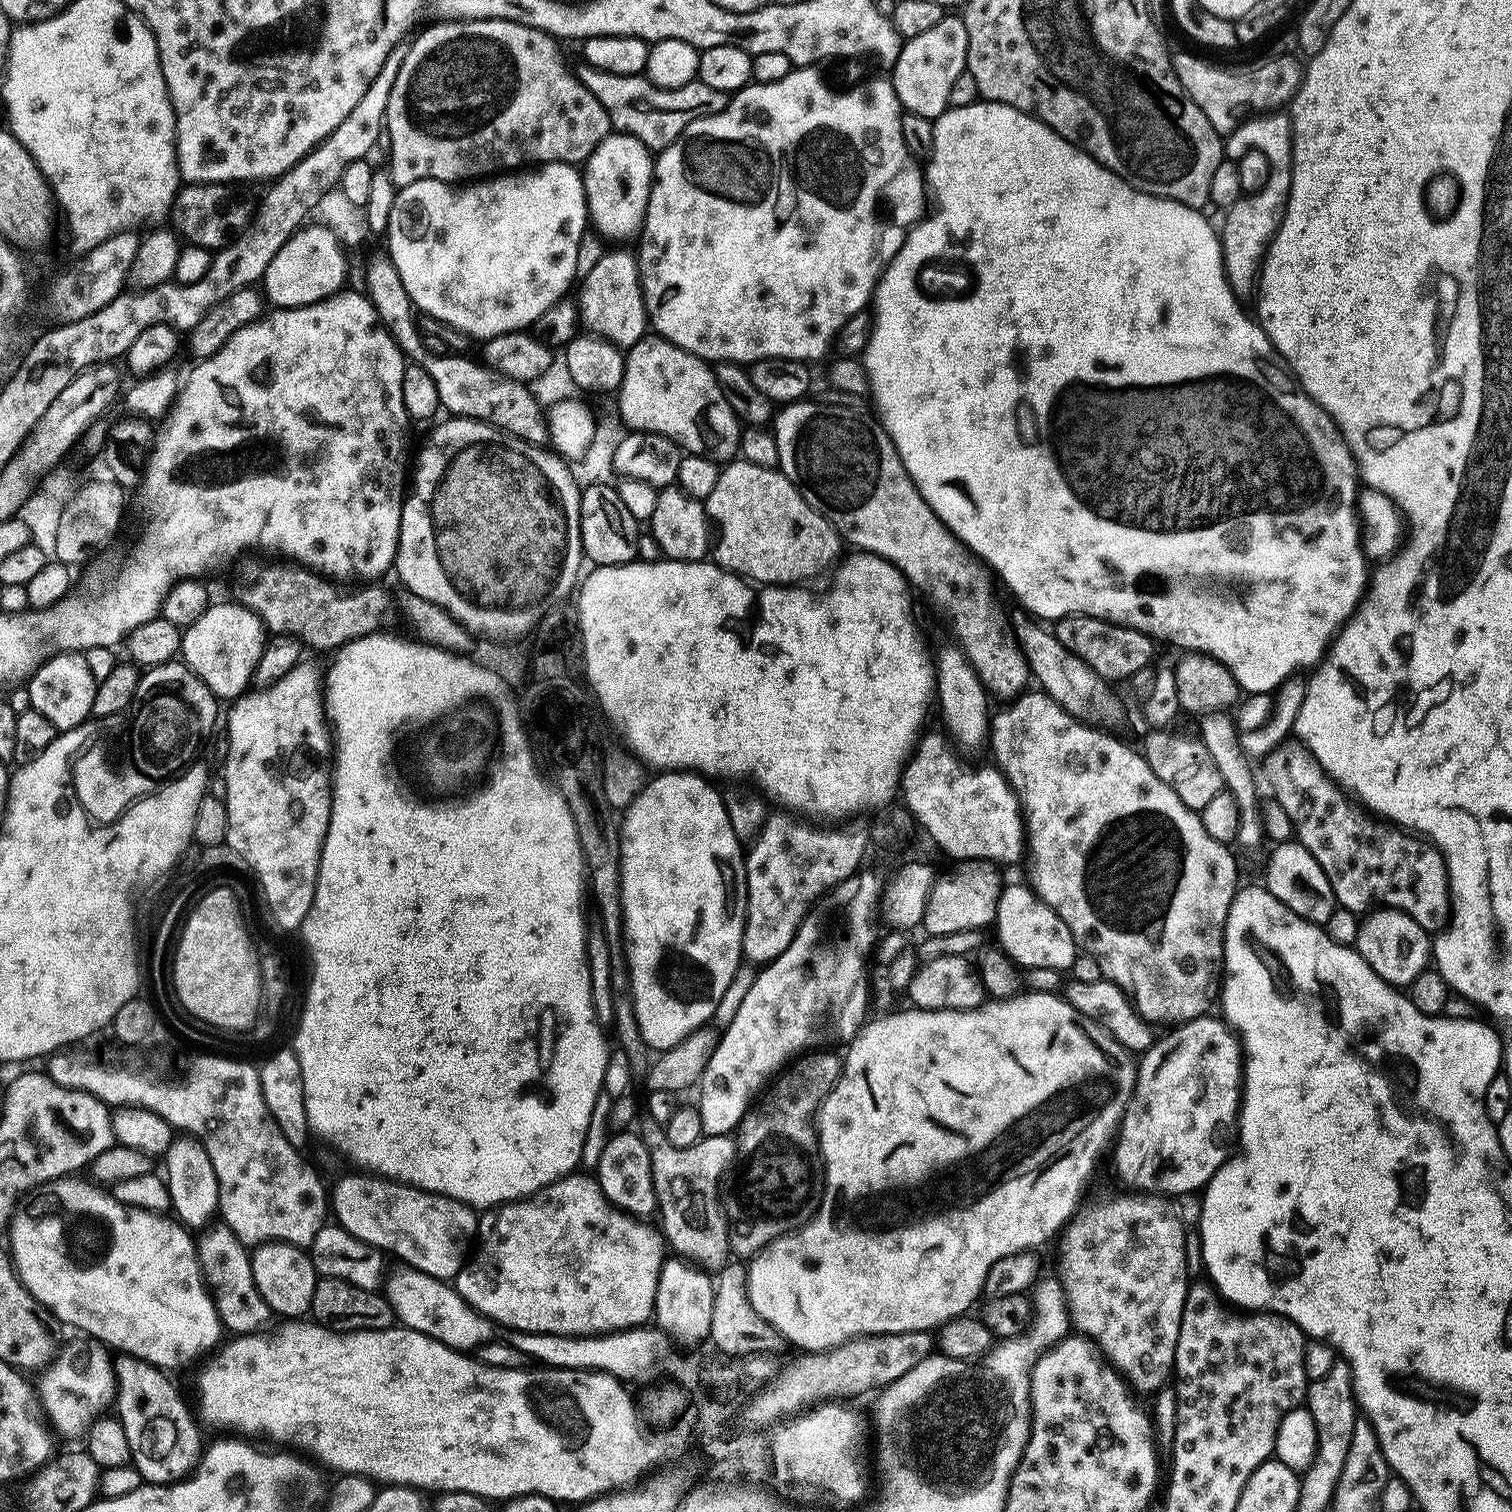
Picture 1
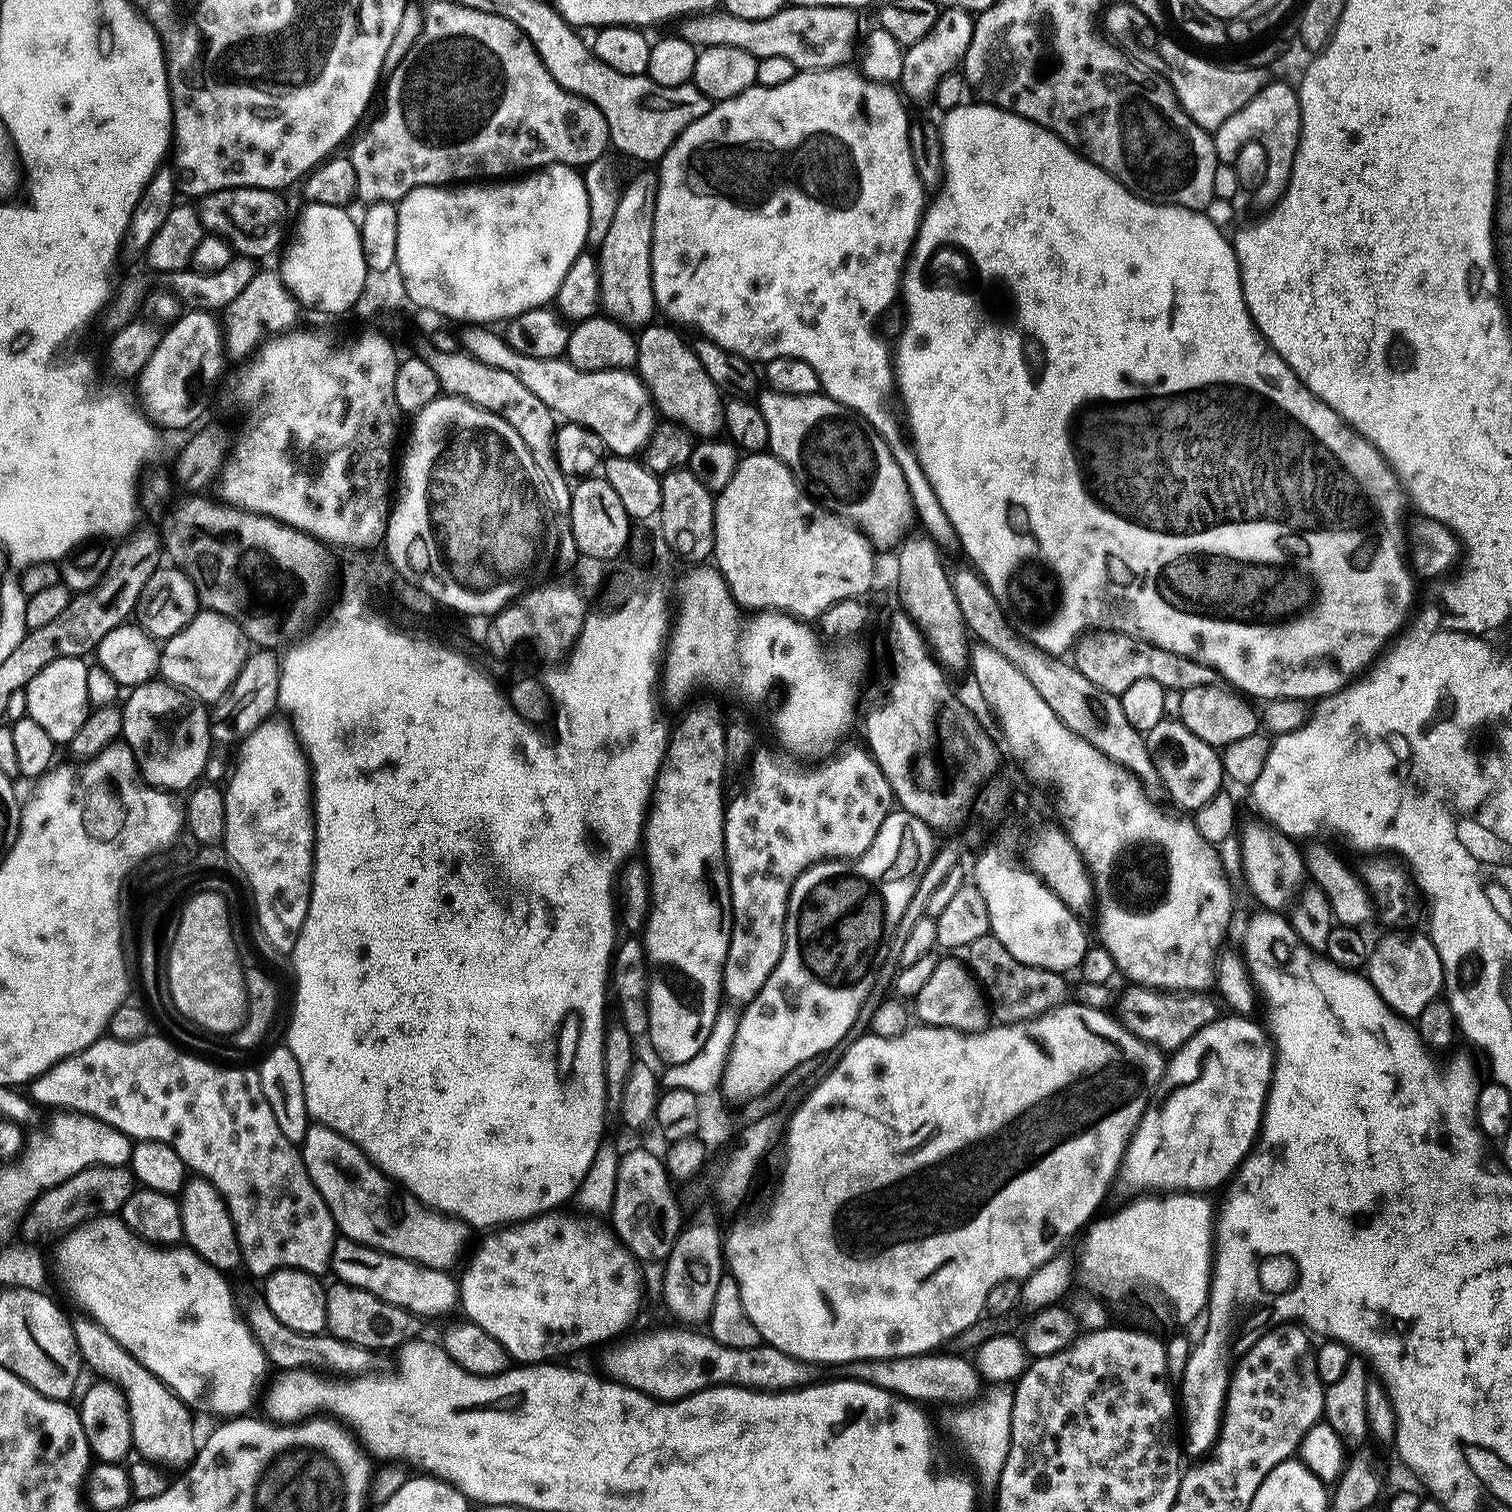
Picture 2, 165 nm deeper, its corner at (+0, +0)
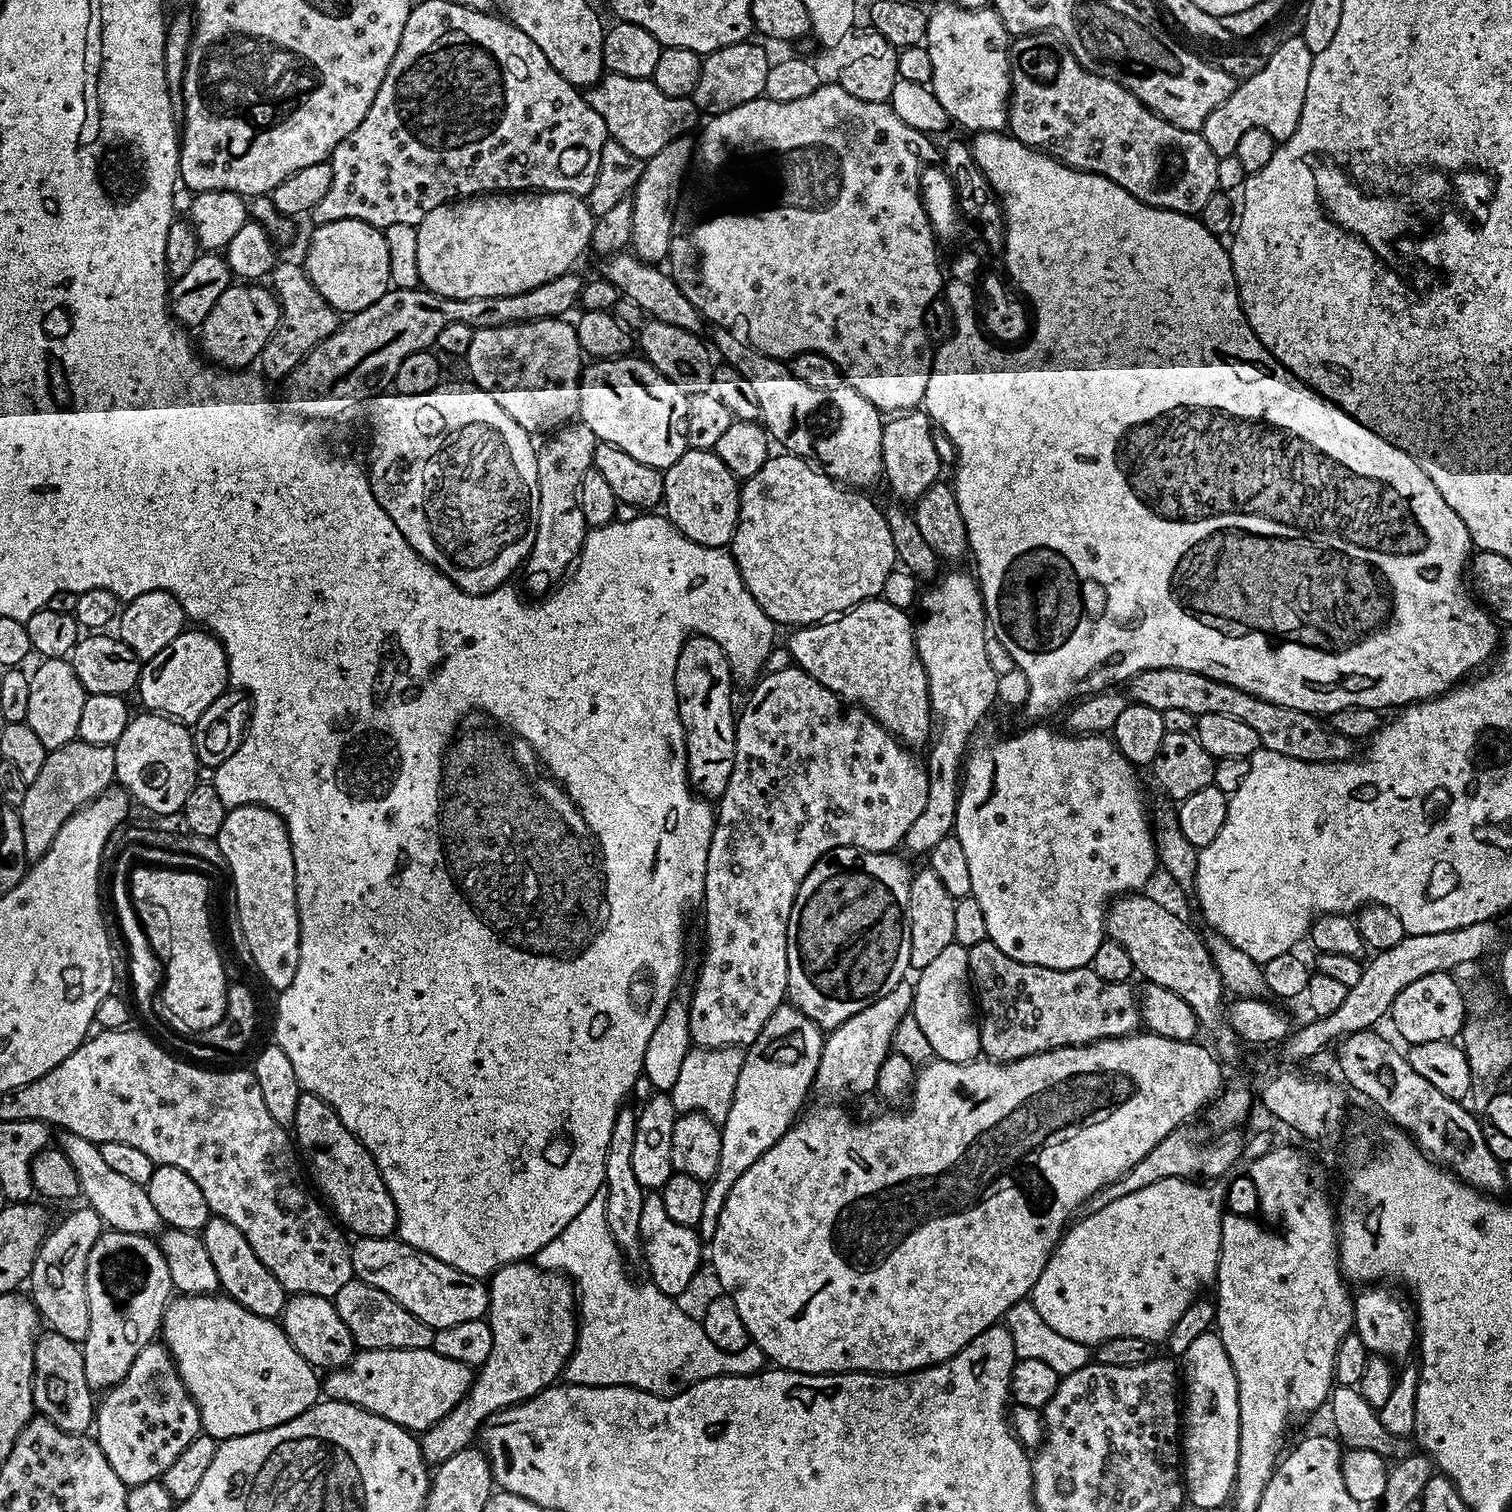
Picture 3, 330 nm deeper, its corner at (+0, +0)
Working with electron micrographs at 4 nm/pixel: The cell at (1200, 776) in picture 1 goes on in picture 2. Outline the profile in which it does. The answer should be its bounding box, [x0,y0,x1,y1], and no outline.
[1144,718,1225,810]

